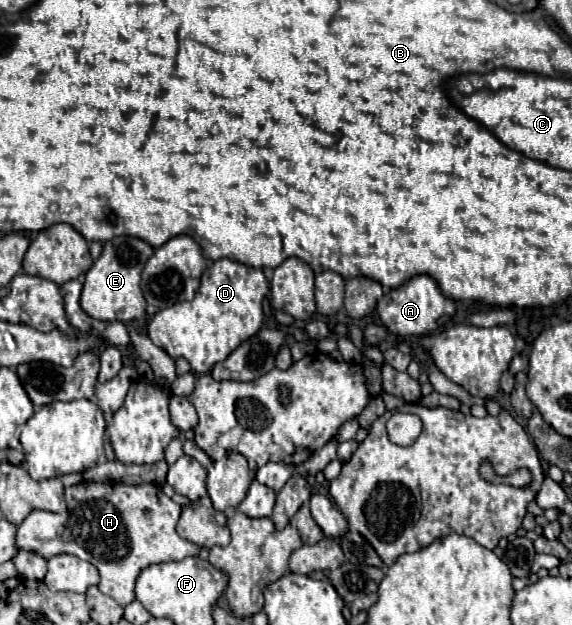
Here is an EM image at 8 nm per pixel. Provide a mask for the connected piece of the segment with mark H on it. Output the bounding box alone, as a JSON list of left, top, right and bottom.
[17,483,199,607]

